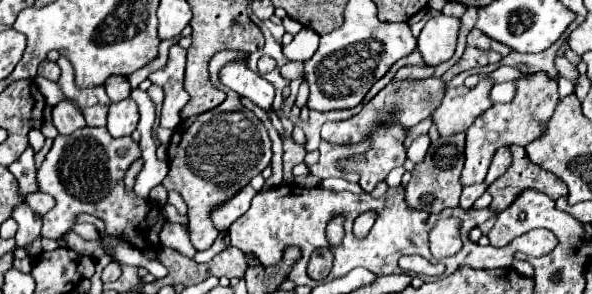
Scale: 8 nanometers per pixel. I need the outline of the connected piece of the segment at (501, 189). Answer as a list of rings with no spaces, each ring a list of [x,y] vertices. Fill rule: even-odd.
[[[509,146],[509,150],[513,154],[511,168],[507,168],[507,172],[503,176],[499,176],[499,180],[495,180],[491,186],[487,186],[487,192],[493,196],[493,202],[489,208],[495,214],[503,212],[515,200],[515,196],[525,188],[535,188],[535,190],[547,192],[553,200],[567,194],[565,182],[559,180],[555,174],[533,164],[529,160],[525,148]]]

